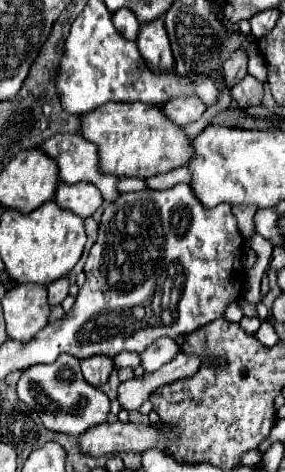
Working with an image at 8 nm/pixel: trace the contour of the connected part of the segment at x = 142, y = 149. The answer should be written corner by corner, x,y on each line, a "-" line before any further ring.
107,102
107,106
91,110
91,114
83,116
83,136
97,144
101,154
101,170
119,176
135,176
145,180
149,176
187,166
195,158
193,140
185,134
185,130
169,120
161,108
143,106
139,102

